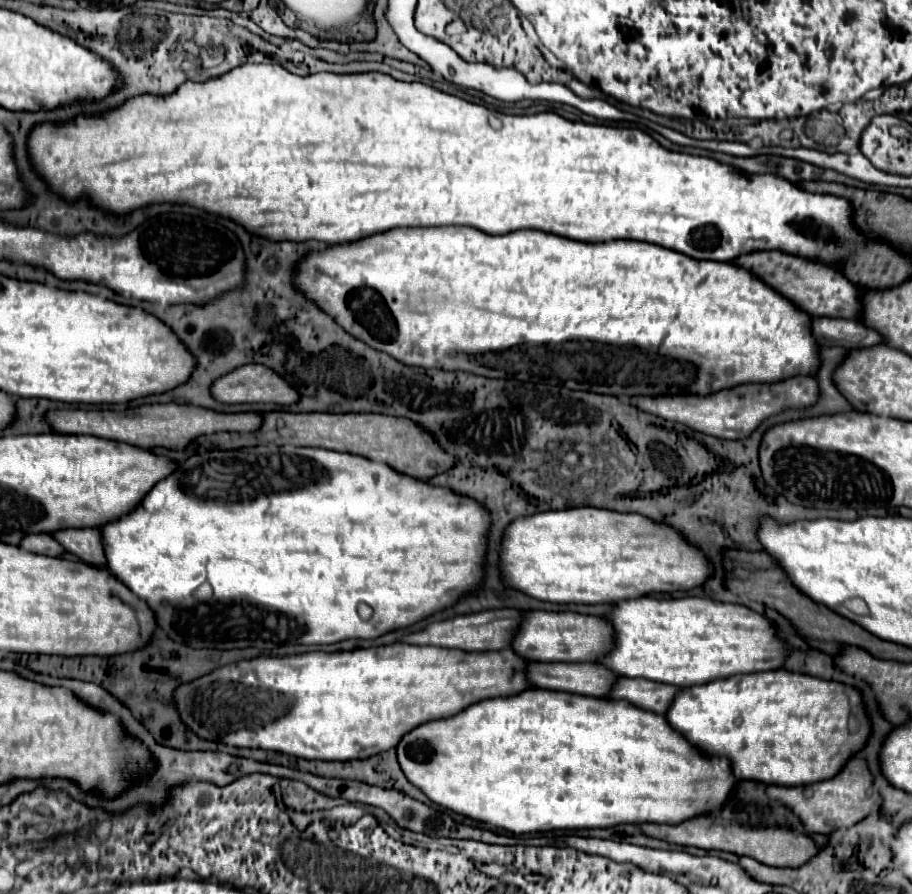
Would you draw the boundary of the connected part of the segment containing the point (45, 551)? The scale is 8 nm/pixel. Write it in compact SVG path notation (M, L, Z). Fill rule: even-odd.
M39 533L39 535L31 535L31 537L23 537L19 547L23 551L37 553L37 555L47 555L47 557L57 557L57 555L61 555L65 551L49 533Z

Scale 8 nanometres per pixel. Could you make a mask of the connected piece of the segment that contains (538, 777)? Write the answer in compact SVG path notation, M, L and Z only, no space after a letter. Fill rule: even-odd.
M535 687L509 697L483 699L469 705L469 709L463 709L453 717L421 723L419 727L415 727L413 731L401 737L397 745L397 761L407 781L419 787L433 803L445 809L451 809L459 815L465 815L473 821L501 827L515 835L553 831L553 829L593 829L593 827L603 829L603 827L613 827L619 823L671 823L673 825L673 823L691 819L695 815L709 813L709 809L715 809L721 801L725 801L733 793L737 777L731 773L731 767L727 761L713 761L697 753L697 749L691 747L683 737L679 737L663 719L665 719L663 715L635 709L635 705L631 705L629 701L607 701L597 697L585 697L585 695L573 695L573 693Z

